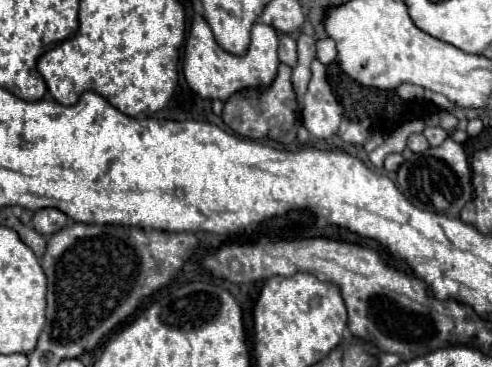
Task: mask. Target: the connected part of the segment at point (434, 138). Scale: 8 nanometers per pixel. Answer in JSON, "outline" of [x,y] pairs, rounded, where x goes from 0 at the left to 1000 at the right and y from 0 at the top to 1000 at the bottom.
{"outline":[[[864,346],[864,351],[860,351],[860,368],[868,373],[868,384],[872,384],[876,401],[888,401],[888,395],[900,390],[900,379],[904,379],[913,362],[909,362],[904,351],[896,351],[896,346]]]}

